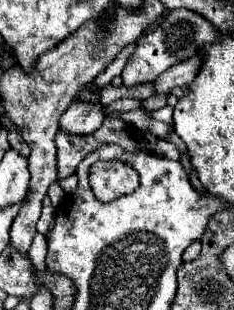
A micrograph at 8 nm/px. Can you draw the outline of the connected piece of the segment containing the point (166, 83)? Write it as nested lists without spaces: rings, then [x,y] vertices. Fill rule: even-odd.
[[[193,56],[185,62],[179,62],[175,66],[171,66],[169,70],[165,70],[157,80],[153,80],[155,86],[155,94],[169,94],[175,86],[189,86],[189,82],[197,76],[197,70],[201,66],[201,58]]]

